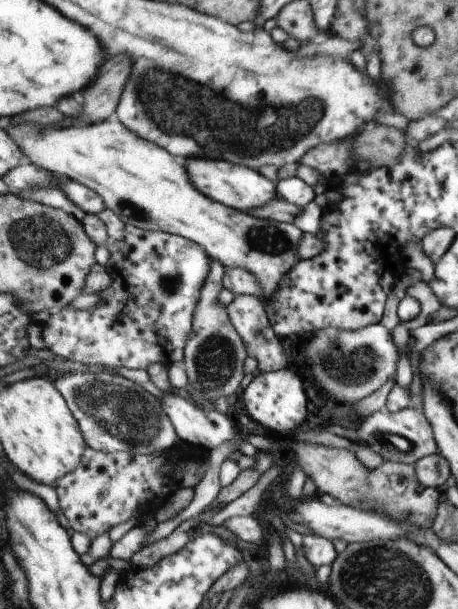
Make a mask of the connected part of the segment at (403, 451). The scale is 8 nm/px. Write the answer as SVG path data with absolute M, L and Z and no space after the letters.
M406 407L397 412L385 409L372 412L362 419L357 435L367 446L389 462L414 465L420 458L438 452L431 427L419 409Z

